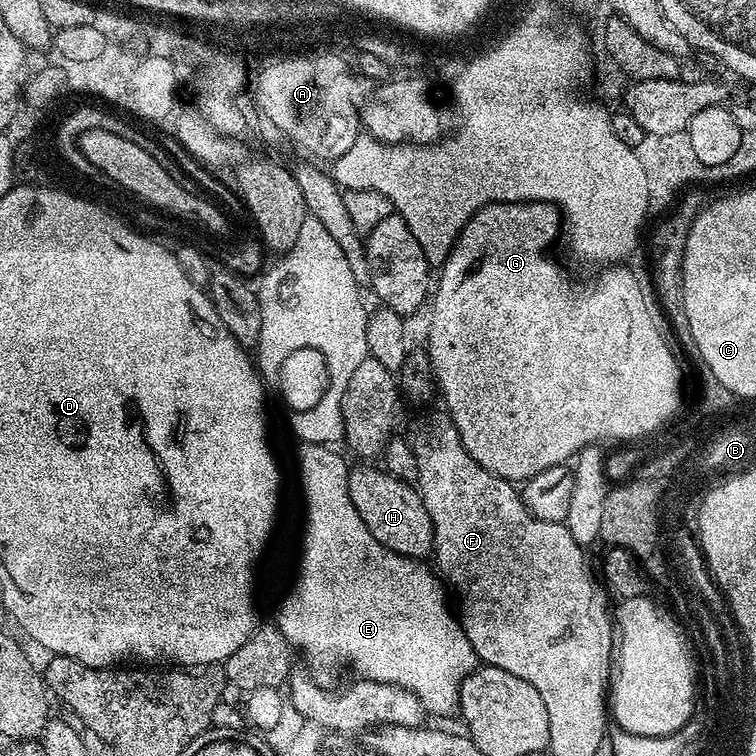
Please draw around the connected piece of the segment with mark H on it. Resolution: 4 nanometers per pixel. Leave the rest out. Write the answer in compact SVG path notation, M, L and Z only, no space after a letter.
M356 466L346 476L350 502L354 510L358 510L358 518L370 530L370 534L389 552L397 552L399 556L424 558L433 551L432 519L422 502L419 491L411 483L399 480L383 467Z

